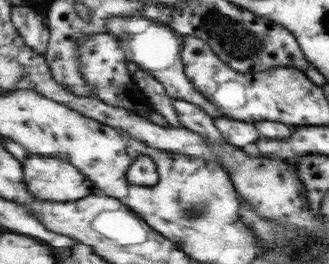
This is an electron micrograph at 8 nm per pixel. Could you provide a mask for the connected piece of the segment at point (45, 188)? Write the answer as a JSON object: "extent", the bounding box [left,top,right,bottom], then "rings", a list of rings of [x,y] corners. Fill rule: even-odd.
{"extent":[22,155,94,200],"rings":[[[39,155],[30,156],[22,163],[26,184],[39,200],[81,200],[94,192],[94,182],[70,162]]]}

